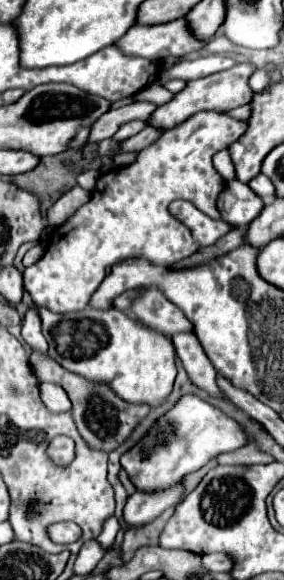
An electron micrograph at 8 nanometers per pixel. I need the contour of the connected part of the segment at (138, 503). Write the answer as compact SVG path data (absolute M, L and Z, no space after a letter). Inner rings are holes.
M182 483L176 489L166 489L166 491L150 493L150 495L136 491L124 507L124 521L128 525L148 523L156 519L168 507L174 507L180 499L180 493L182 493Z

